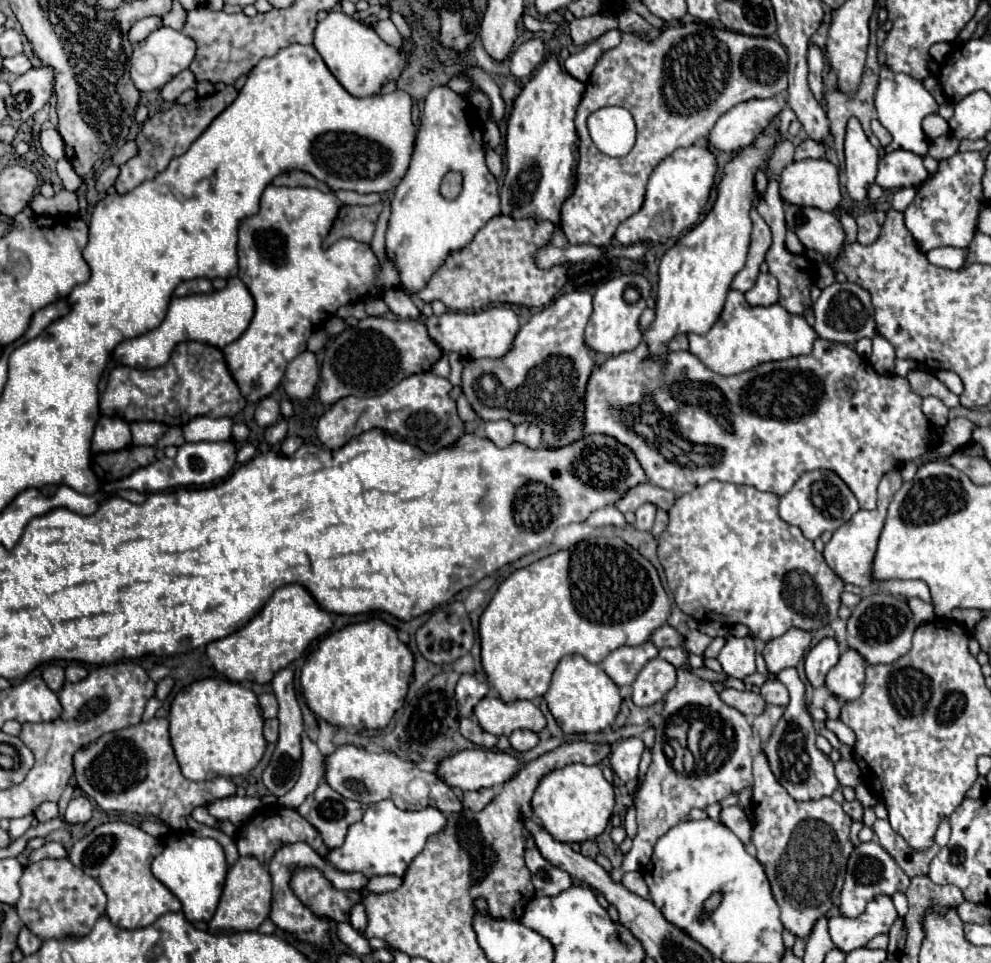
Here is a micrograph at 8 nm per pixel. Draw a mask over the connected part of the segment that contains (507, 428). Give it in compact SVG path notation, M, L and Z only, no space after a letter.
M510 420L486 422L486 438L490 438L496 446L504 448L514 442L514 424Z

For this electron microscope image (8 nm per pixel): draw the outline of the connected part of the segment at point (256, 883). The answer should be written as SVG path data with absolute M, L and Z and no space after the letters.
M240 856L238 862L228 870L224 892L218 904L214 918L208 922L210 932L240 932L240 930L258 930L258 926L270 914L272 900L272 878L268 870L254 856Z

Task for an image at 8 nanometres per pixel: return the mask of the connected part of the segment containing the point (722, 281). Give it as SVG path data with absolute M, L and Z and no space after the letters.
M774 118L768 128L744 150L738 150L732 160L726 162L722 180L718 184L718 196L714 208L706 218L690 228L660 260L660 282L656 298L656 320L648 330L644 330L642 340L648 344L652 354L664 356L668 352L666 342L676 334L704 334L720 316L726 294L730 290L732 278L744 268L748 246L750 246L750 208L754 202L754 178L756 172L766 172L770 166L770 156L782 140L778 130L778 118Z

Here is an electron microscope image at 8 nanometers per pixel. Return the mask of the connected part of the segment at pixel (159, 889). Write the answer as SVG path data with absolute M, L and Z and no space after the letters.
M106 822L96 826L82 840L74 842L68 858L84 874L98 880L98 884L108 896L106 916L112 920L112 924L134 930L150 926L162 914L178 912L182 908L180 900L150 872L150 864L160 852L160 840L146 834L142 828L128 822Z

